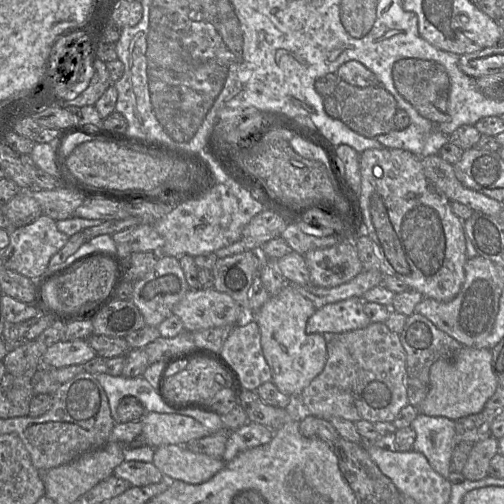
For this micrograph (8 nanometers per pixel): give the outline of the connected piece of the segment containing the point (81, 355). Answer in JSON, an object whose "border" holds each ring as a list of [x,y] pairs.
{"border":[[[87,339],[61,340],[49,346],[42,361],[55,368],[84,364],[97,355]]]}

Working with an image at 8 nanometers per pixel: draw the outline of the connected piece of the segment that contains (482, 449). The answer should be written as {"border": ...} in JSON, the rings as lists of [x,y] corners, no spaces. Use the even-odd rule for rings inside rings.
{"border":[[[491,436],[474,444],[462,470],[465,479],[478,481],[489,476],[490,461],[499,453],[498,443],[498,439]]]}

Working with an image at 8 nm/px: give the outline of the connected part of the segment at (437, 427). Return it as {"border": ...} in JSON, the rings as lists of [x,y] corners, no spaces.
{"border":[[[418,414],[411,427],[416,432],[413,450],[422,453],[431,467],[447,479],[451,473],[452,453],[457,445],[455,421]]]}

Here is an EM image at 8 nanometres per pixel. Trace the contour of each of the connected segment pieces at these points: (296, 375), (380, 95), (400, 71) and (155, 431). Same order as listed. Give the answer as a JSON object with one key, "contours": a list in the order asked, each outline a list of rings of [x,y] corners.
{"contours":[[[[286,284],[277,295],[270,296],[255,314],[249,316],[259,327],[262,353],[270,367],[272,382],[289,397],[299,397],[326,364],[324,335],[306,332],[306,323],[315,311],[316,307],[309,299],[298,293],[291,284]]],[[[340,80],[333,95],[340,106],[341,121],[358,134],[375,138],[395,130],[394,117],[398,105],[394,97],[382,86],[358,87]]],[[[399,60],[393,66],[392,78],[399,94],[408,101],[422,117],[437,124],[450,120],[448,114],[448,98],[451,82],[446,69],[442,65],[431,60]]],[[[146,412],[141,420],[145,443],[154,449],[169,444],[186,445],[191,440],[210,435],[210,431],[206,427],[186,415]]]]}

